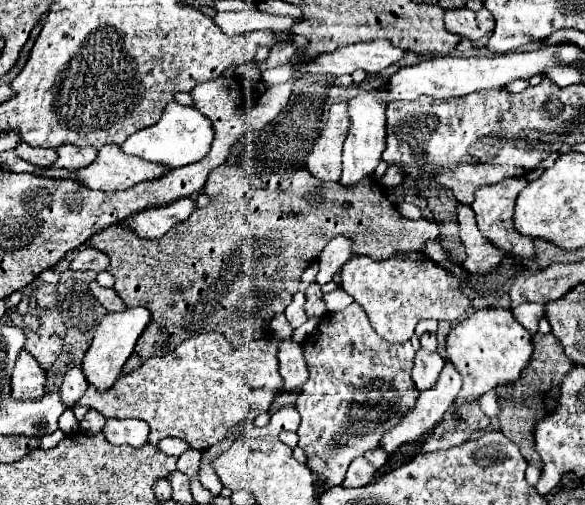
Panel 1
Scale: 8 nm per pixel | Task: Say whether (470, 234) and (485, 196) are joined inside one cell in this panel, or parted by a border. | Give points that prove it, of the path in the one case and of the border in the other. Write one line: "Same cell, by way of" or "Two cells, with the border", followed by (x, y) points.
Two cells, with the border (471, 205), (482, 235), (486, 236), (486, 239), (489, 239), (490, 243), (494, 244), (494, 247), (500, 248), (505, 256)

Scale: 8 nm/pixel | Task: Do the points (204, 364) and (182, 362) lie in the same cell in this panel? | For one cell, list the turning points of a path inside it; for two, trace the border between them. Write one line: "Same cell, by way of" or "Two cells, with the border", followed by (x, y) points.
Same cell, by way of (193, 365)

